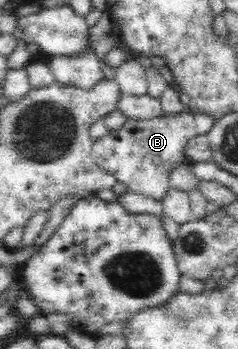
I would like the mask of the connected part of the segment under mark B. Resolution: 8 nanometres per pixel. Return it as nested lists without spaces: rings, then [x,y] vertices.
[[[182,113],[155,116],[149,120],[133,120],[127,118],[119,130],[108,131],[92,144],[92,155],[95,164],[109,174],[113,174],[117,182],[128,186],[128,192],[145,194],[147,198],[158,204],[169,192],[168,174],[183,163],[190,163],[184,154],[187,141],[209,132],[216,123],[216,118],[208,113]]]

